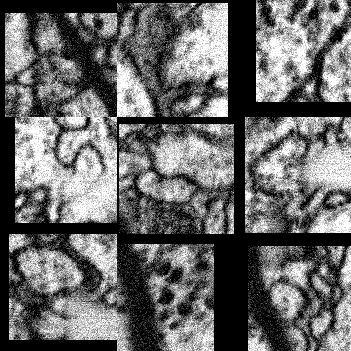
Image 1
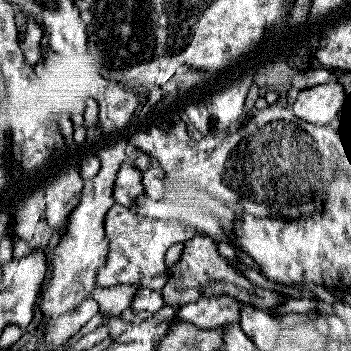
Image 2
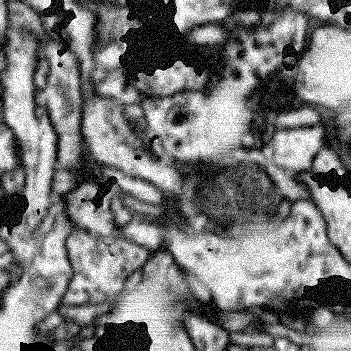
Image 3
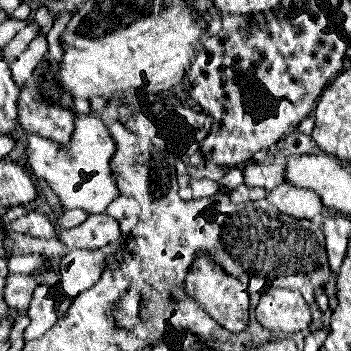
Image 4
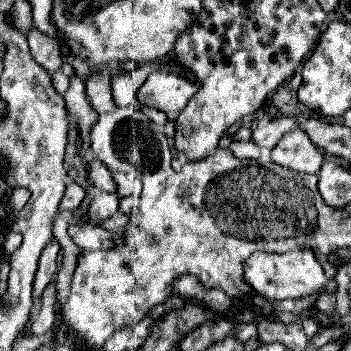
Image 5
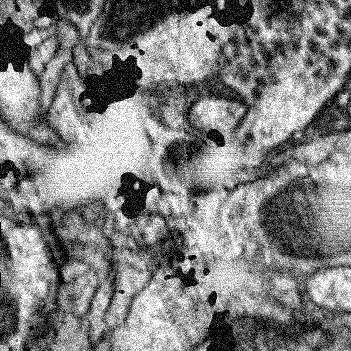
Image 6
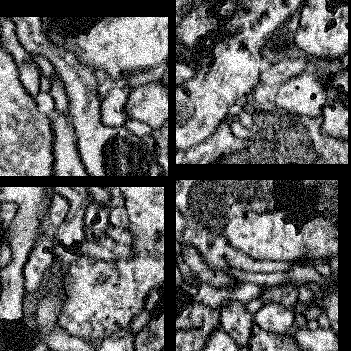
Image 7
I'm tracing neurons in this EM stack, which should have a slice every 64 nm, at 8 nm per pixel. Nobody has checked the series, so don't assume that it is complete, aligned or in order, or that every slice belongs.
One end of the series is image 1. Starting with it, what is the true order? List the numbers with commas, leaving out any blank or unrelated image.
1, 4, 6, 5, 7, 2, 3

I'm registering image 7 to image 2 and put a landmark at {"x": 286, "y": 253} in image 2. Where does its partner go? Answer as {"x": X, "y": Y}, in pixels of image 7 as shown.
{"x": 258, "y": 238}

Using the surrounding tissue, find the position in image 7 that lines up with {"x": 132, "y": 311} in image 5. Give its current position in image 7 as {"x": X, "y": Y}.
{"x": 122, "y": 320}

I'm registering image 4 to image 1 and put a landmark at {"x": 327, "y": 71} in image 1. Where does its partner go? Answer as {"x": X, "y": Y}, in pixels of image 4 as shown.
{"x": 320, "y": 113}

